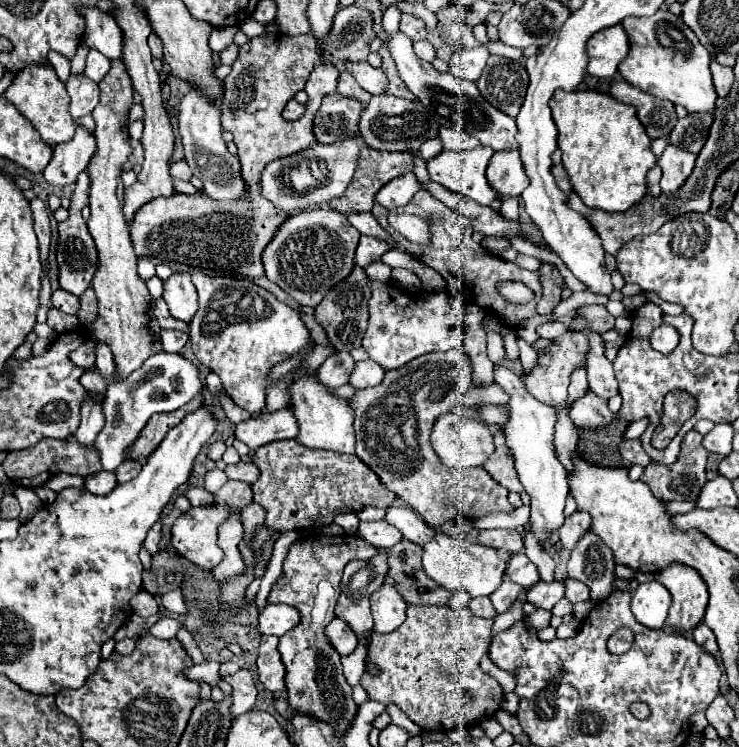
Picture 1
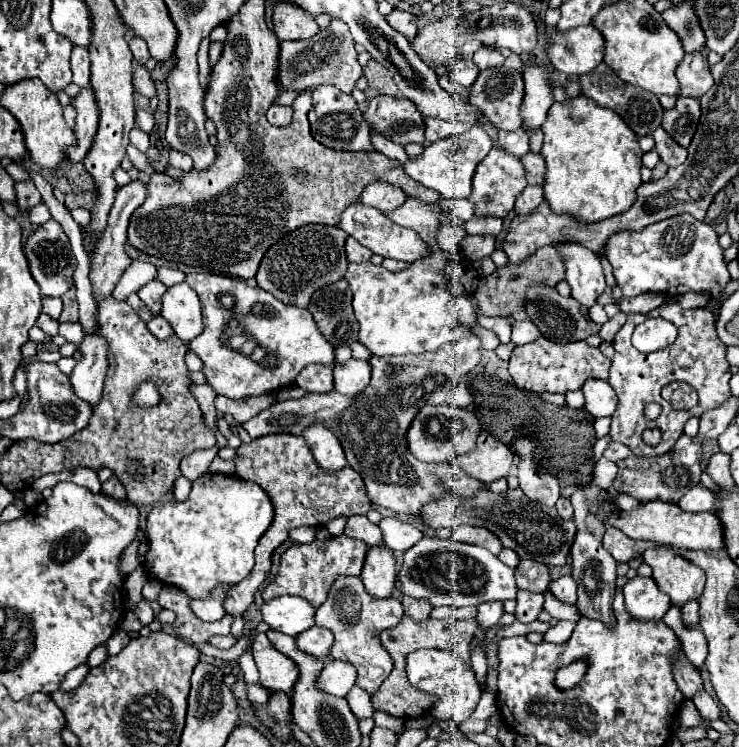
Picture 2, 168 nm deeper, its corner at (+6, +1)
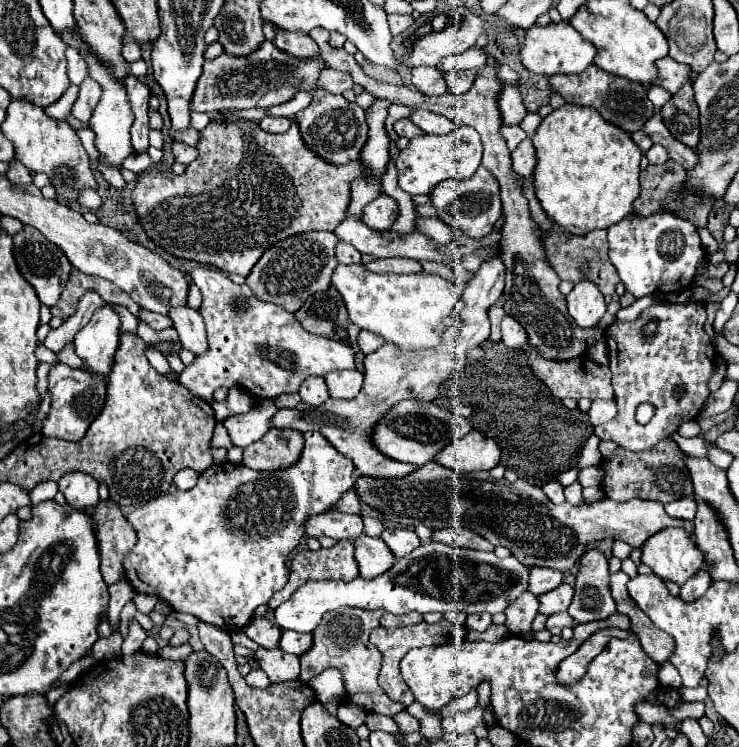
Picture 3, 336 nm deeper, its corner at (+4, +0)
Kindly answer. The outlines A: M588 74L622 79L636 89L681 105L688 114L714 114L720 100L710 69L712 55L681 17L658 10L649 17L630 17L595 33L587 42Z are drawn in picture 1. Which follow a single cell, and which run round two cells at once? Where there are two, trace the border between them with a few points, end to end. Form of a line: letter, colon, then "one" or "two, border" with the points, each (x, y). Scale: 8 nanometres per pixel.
A: two, border (622, 24), (630, 42), (630, 49), (629, 53), (618, 65), (617, 73), (619, 76)

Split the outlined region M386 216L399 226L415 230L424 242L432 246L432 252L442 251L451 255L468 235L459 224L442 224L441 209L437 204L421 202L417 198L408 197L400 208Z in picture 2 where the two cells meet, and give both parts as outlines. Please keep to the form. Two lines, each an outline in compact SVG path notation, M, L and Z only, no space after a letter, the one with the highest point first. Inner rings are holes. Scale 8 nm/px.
M408 197L400 208L386 216L399 226L415 230L424 242L432 246L432 252L443 252L436 237L441 217L441 209L437 204L421 202L417 198Z
M439 223L438 233L437 233L437 243L441 248L443 248L443 252L447 252L449 255L457 250L457 246L463 238L467 237L467 232L460 228L459 224L450 225L450 224L442 224Z

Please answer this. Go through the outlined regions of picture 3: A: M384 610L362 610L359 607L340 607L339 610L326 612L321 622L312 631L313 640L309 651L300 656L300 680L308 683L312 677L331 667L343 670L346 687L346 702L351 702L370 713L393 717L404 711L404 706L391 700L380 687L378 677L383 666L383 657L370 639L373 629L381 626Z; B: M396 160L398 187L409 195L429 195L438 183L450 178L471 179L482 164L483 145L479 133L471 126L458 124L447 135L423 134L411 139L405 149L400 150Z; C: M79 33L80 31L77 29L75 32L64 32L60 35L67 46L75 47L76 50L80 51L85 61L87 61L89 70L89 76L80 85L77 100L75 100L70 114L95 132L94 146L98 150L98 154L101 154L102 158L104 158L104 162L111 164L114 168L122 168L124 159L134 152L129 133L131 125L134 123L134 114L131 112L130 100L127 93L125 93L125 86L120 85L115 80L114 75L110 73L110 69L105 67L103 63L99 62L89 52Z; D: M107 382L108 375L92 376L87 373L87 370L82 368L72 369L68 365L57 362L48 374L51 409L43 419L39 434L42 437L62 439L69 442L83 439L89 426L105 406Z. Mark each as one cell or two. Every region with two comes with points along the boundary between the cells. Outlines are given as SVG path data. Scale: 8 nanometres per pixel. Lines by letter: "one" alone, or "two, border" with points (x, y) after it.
A: one
B: one
C: two, border (89, 76), (99, 85), (101, 94), (98, 103), (91, 112), (88, 126)
D: one

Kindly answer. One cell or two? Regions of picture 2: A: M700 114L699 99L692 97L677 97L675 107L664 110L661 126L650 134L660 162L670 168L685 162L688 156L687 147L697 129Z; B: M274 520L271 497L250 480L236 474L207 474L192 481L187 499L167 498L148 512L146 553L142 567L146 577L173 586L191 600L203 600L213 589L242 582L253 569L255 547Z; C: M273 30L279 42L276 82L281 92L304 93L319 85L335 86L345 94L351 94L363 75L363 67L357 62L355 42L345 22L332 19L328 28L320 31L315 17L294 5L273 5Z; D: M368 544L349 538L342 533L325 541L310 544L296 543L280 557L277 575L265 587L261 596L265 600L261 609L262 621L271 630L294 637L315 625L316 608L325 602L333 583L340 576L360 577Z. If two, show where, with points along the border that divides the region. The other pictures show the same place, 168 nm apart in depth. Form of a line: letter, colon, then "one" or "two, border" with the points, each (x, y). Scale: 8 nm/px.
A: two, border (661, 125), (673, 139), (686, 149)
B: one
C: two, border (319, 31), (304, 40), (280, 41)
D: two, border (265, 602), (278, 595), (293, 594), (306, 598), (315, 609)

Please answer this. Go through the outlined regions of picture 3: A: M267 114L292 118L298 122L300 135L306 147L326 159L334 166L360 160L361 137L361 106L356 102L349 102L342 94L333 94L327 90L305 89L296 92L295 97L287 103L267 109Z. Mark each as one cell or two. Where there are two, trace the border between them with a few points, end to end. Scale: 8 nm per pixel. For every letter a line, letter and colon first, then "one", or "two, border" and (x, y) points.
A: two, border (314, 89), (310, 103), (295, 116), (294, 120)

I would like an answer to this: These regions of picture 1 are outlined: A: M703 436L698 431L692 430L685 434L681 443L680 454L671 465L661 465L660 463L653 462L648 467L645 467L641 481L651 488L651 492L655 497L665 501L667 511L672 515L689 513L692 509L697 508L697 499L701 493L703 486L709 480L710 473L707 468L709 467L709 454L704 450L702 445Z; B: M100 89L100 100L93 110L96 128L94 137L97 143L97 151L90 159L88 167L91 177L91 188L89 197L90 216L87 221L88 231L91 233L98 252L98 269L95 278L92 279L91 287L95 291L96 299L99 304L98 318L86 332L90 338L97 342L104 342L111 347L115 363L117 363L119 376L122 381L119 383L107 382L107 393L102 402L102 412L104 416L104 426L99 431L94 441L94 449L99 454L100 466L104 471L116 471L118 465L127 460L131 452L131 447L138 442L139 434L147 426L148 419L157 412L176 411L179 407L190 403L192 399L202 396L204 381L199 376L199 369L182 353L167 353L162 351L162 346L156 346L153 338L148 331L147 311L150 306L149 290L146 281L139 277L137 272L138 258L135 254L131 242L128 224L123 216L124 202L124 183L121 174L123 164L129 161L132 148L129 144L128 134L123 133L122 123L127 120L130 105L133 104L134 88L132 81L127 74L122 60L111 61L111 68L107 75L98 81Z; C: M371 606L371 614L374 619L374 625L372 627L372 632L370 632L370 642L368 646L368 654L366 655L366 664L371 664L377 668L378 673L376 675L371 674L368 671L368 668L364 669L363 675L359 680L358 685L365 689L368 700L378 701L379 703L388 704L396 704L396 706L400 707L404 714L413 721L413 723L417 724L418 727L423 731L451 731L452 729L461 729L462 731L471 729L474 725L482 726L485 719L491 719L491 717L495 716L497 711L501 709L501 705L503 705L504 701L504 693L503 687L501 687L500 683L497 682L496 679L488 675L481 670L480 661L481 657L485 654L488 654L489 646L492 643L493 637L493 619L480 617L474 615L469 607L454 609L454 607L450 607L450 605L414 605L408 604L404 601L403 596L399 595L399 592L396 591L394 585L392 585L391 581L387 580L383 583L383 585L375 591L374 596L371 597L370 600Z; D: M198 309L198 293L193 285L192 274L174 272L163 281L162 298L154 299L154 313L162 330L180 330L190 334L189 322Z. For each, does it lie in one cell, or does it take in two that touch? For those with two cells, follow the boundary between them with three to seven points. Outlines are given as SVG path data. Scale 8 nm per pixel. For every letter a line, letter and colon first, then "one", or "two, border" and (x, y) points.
A: two, border (665, 502), (667, 500), (694, 500), (696, 502)
B: two, border (161, 351), (155, 351), (122, 379)
C: two, border (408, 604), (405, 609), (404, 620), (399, 626), (389, 633), (371, 632)
D: two, border (163, 298), (168, 311), (176, 319), (179, 318), (188, 322)

